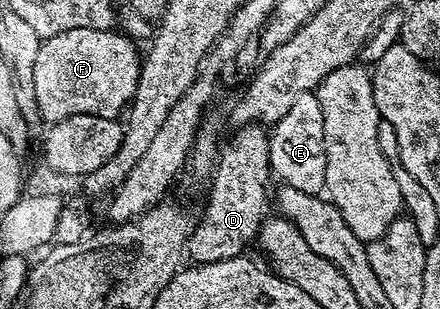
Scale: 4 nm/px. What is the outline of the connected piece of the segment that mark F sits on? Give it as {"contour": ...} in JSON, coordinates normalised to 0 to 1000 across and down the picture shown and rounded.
{"contour":[[[175,87],[91,129],[75,262],[100,395],[157,385],[157,372],[268,382],[295,343],[316,269],[320,159],[316,172],[314,152],[270,104],[268,91]]]}

